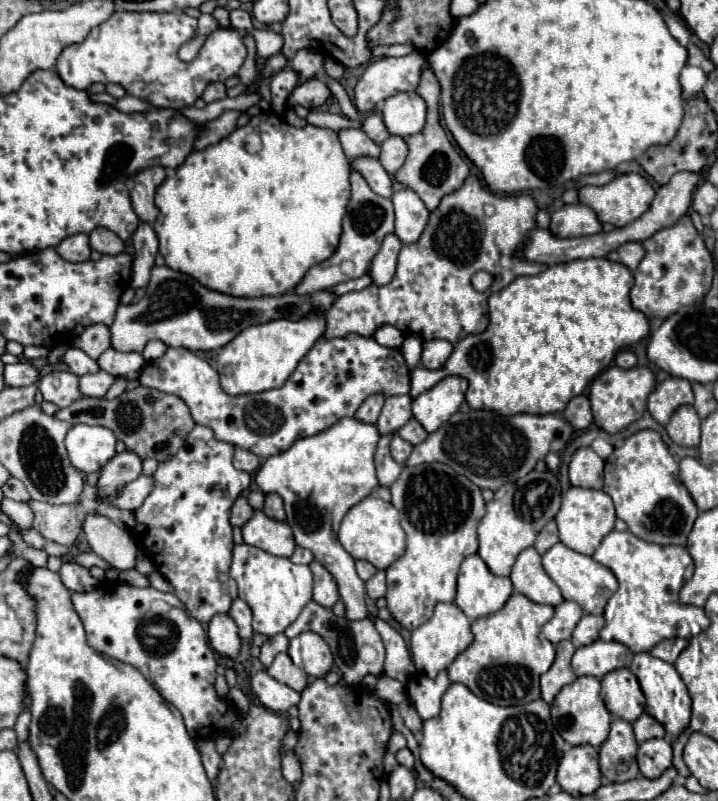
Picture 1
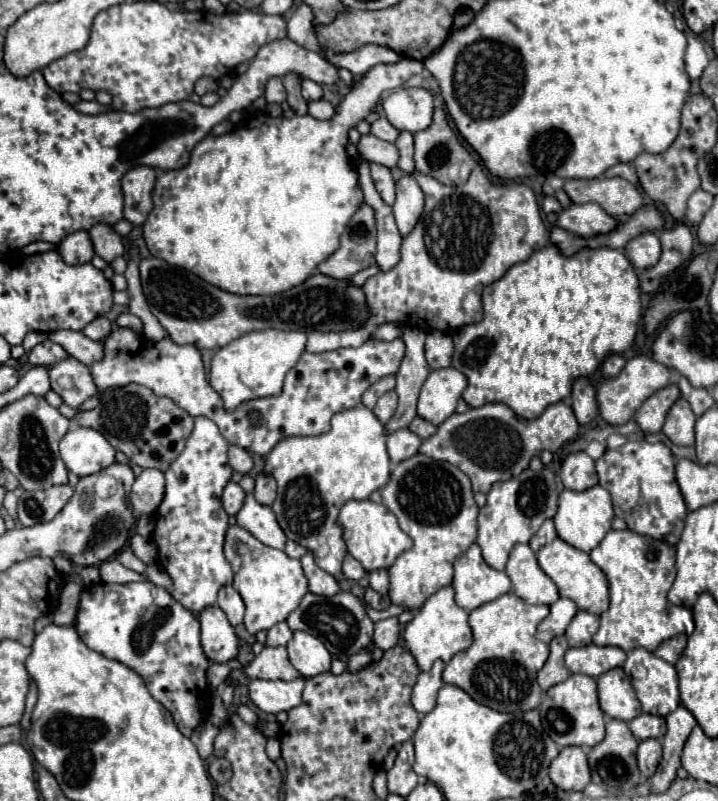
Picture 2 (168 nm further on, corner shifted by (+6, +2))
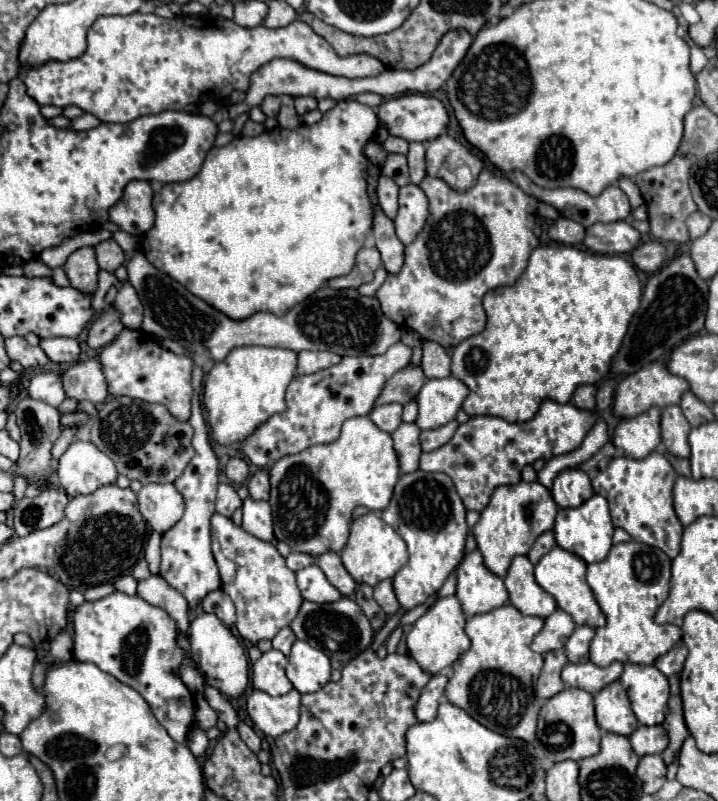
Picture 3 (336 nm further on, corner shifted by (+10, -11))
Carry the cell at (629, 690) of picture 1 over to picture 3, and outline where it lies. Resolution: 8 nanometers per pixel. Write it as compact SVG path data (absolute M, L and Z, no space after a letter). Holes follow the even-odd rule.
M613 682L595 694L595 714L597 724L613 734L629 736L639 726L637 718L633 716L627 692L619 682Z

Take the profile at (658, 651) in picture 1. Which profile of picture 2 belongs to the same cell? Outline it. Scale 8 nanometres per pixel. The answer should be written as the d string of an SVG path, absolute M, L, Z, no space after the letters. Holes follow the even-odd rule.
M677 635L677 637L671 637L671 639L663 641L655 649L655 655L665 659L665 661L669 661L669 663L677 663L677 659L681 657L685 645L687 645L687 635Z

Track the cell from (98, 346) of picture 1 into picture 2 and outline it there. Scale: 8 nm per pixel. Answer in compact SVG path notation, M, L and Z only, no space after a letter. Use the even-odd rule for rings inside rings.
M101 315L101 317L93 319L93 321L83 329L83 333L85 333L89 339L93 339L93 341L103 341L103 339L111 333L111 321Z

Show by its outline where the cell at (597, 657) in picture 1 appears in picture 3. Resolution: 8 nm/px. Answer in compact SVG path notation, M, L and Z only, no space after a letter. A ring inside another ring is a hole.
M583 662L583 664L567 664L561 672L561 678L563 678L565 686L575 686L575 688L587 690L589 694L595 694L601 688L605 688L607 684L619 680L621 672L623 672L621 662L613 662L605 668L601 668L593 662Z

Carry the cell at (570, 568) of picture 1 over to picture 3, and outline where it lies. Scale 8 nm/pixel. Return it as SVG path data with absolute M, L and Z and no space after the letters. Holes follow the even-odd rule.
M555 546L551 552L547 552L537 564L535 564L535 580L537 584L549 592L555 600L557 600L557 606L561 610L565 610L567 614L571 614L571 618L575 620L575 624L587 624L591 628L597 628L597 620L601 616L601 608L593 596L593 590L589 588L587 580L585 580L585 568L587 564L577 558L575 554Z

